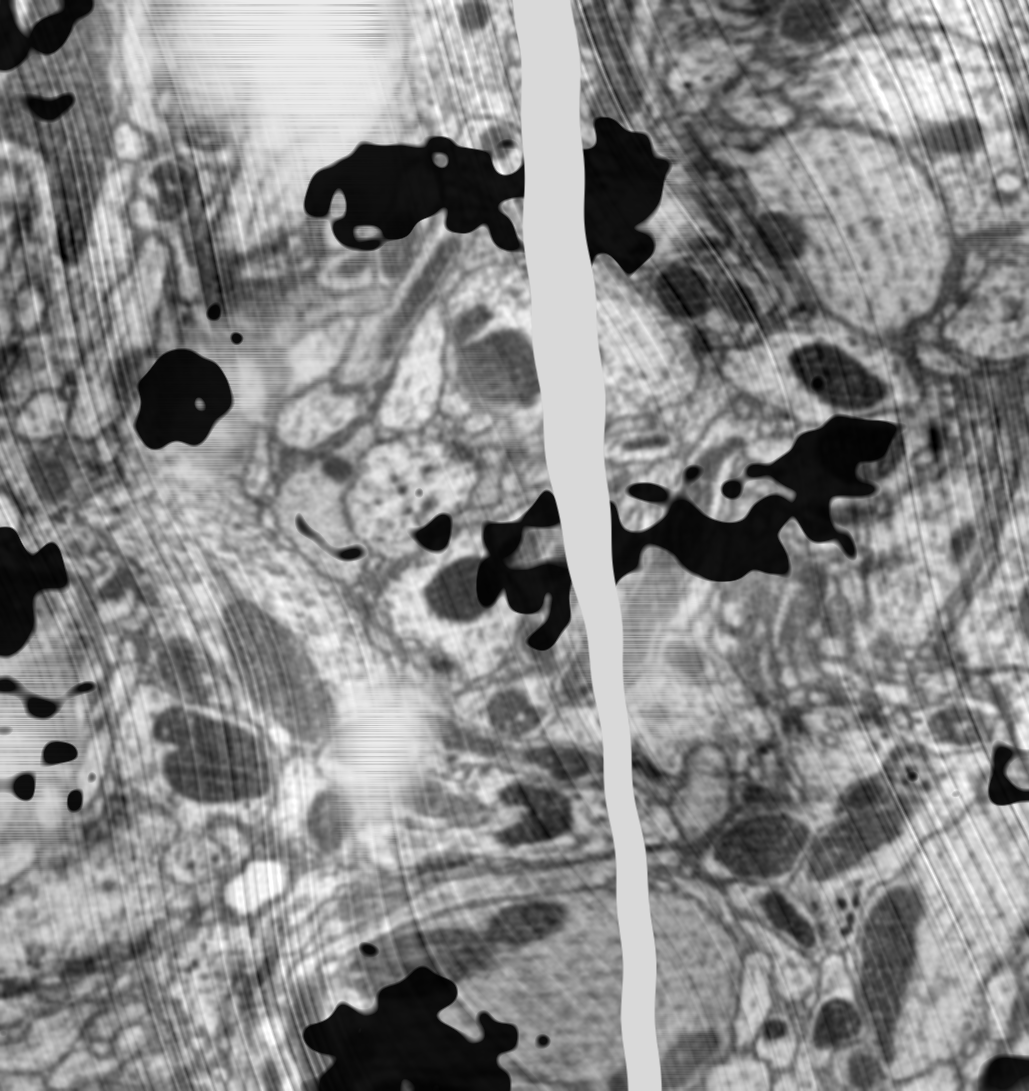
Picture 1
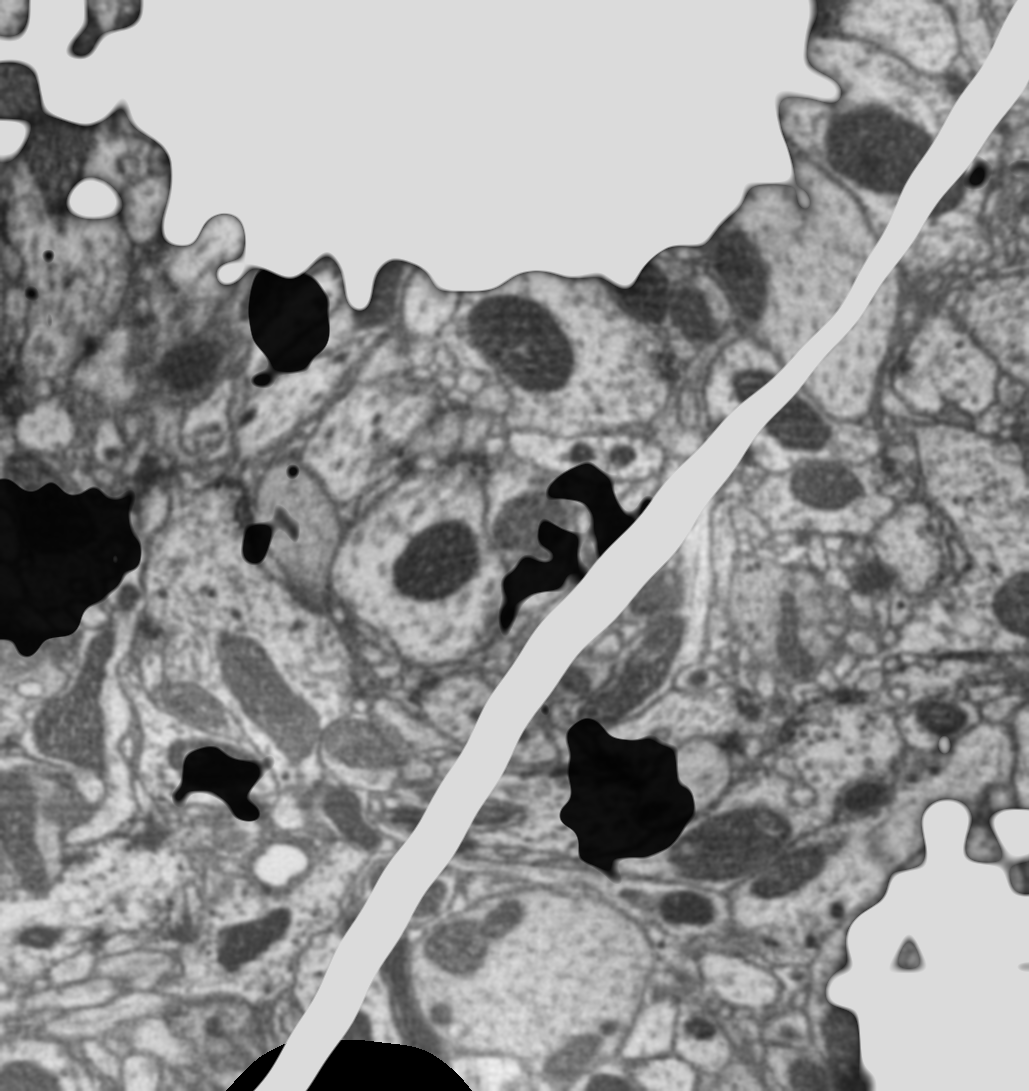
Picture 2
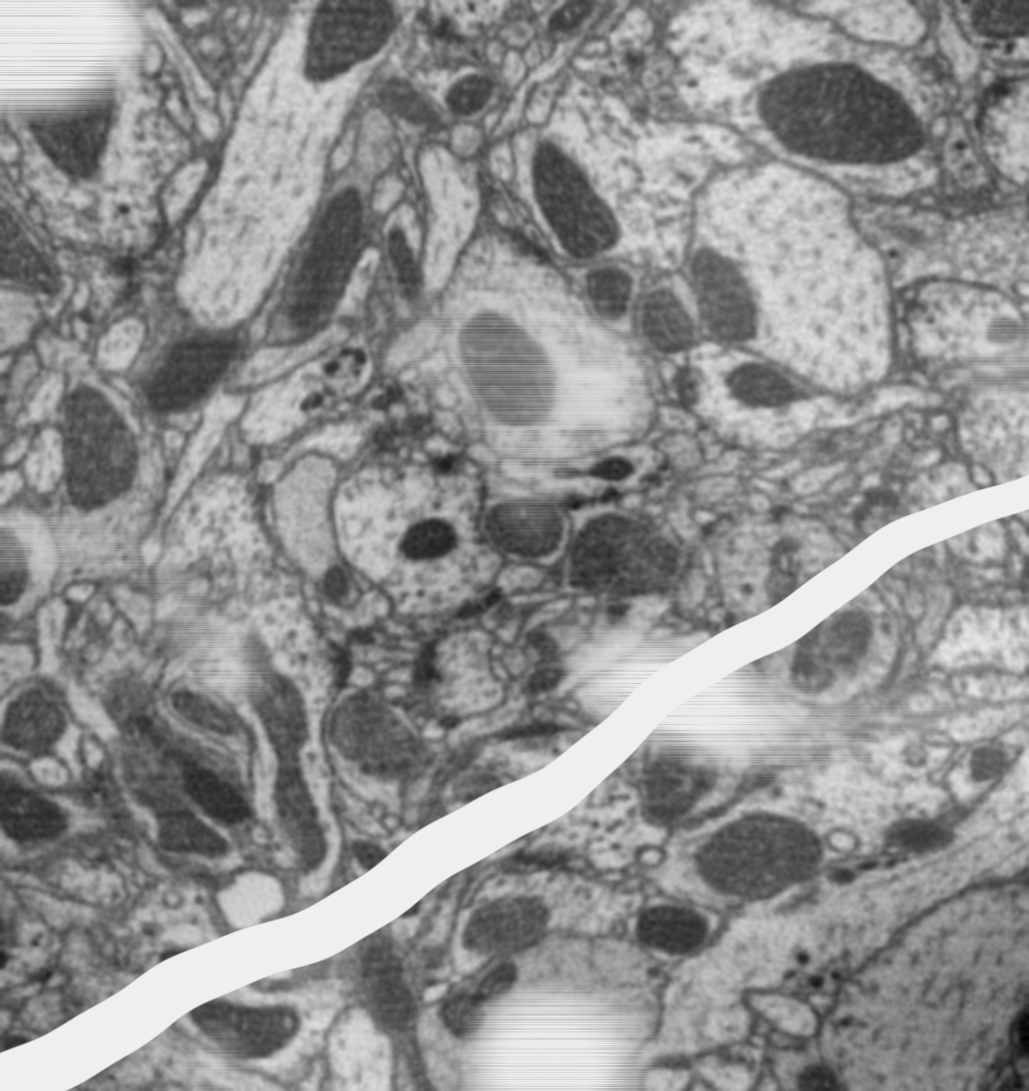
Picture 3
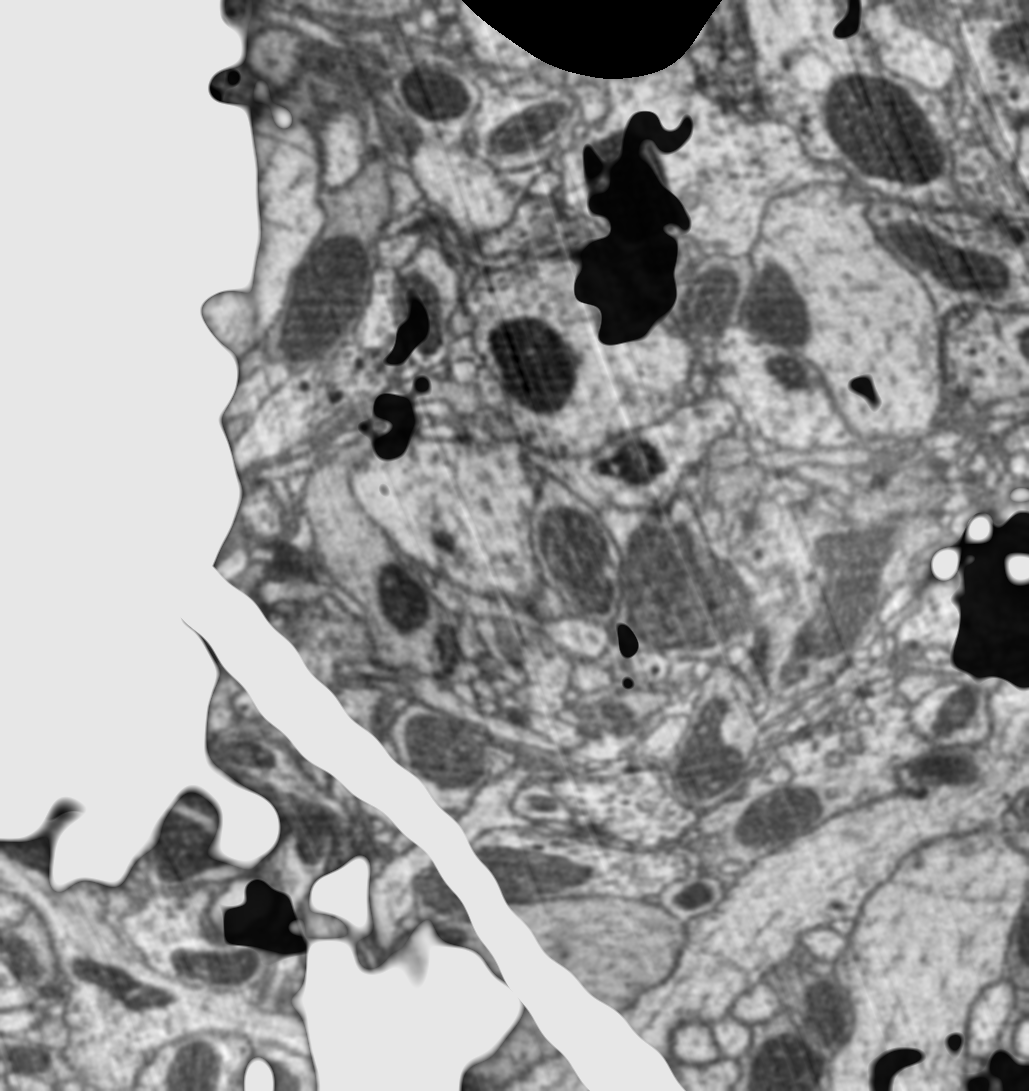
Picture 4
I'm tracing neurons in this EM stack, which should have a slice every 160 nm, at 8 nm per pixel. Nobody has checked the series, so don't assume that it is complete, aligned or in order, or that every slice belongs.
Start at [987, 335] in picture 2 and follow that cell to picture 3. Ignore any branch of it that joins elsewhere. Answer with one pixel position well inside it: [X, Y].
[995, 247]

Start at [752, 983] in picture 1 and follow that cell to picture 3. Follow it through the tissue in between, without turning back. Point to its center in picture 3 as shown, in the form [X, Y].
[664, 1087]

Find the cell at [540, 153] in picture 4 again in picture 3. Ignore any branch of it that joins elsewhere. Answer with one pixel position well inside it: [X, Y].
[464, 139]

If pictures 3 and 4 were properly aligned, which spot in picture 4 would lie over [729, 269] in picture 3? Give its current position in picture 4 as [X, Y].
[786, 266]

